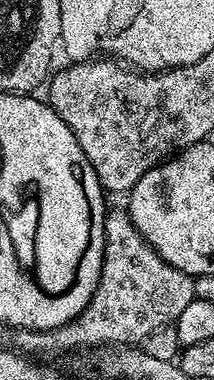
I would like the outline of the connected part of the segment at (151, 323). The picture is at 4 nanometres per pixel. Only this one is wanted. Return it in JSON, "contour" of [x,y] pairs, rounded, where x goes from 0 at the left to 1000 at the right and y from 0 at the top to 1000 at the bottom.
{"contour":[[[575,547],[542,550],[528,561],[519,553],[486,576],[486,689],[477,692],[477,713],[467,716],[467,742],[421,787],[421,797],[402,797],[402,808],[346,842],[266,866],[89,868],[84,887],[93,887],[93,908],[84,905],[84,913],[98,926],[131,934],[187,934],[168,929],[299,929],[294,934],[336,934],[360,924],[444,924],[472,913],[636,913],[678,900],[724,871],[818,850],[850,818],[916,784],[916,745],[902,729],[879,718],[832,713],[832,703],[794,703],[794,692],[776,692],[776,682],[757,682],[738,671],[738,661],[720,661],[720,650],[701,650],[701,639],[682,639],[682,629],[645,608],[645,597],[626,597],[626,587],[607,576],[598,558]]]}

